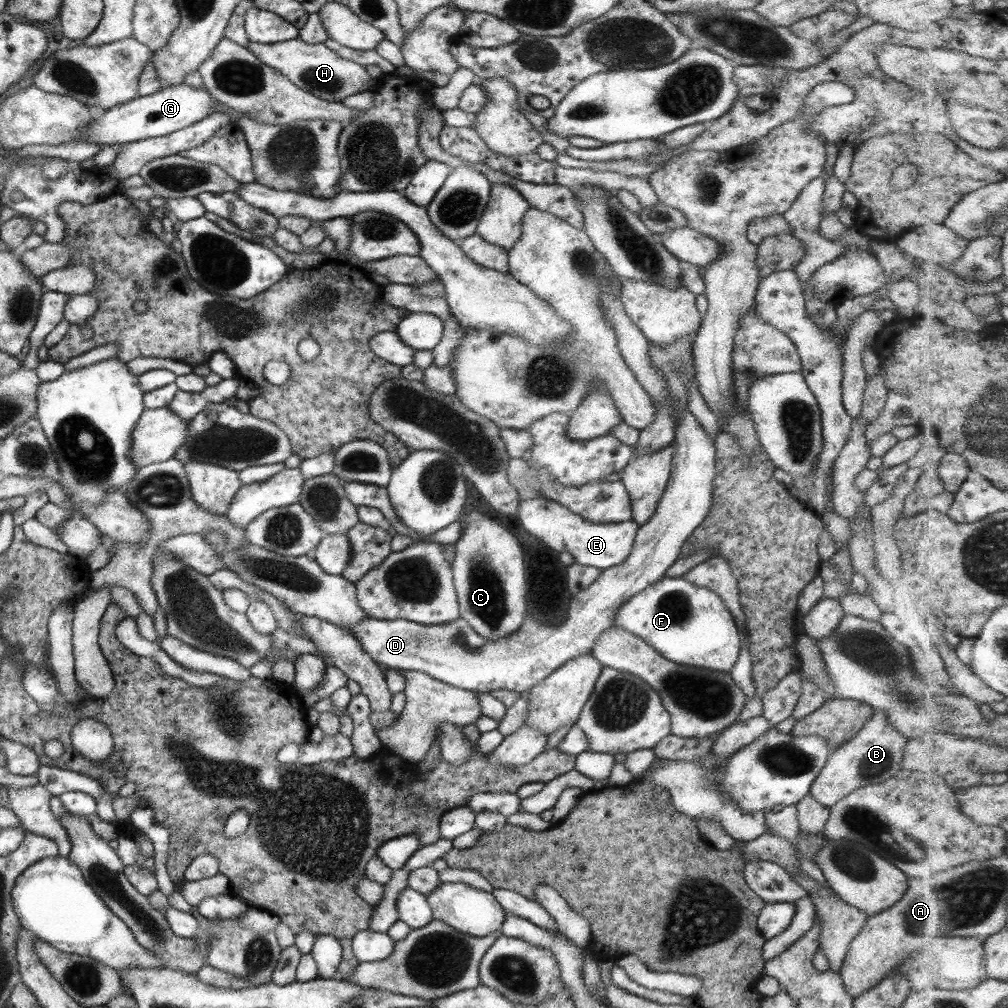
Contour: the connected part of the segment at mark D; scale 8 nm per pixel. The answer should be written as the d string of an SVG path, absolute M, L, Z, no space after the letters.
M670 402L674 406L674 432L672 440L671 473L667 486L661 498L655 506L651 518L642 526L638 526L635 538L627 558L621 564L611 566L600 571L599 576L585 590L571 596L565 617L555 621L555 625L541 625L533 618L527 616L523 624L511 635L499 639L483 639L463 620L457 619L438 625L420 625L405 619L379 620L365 618L361 622L355 622L351 628L344 628L355 641L359 642L361 649L379 666L389 669L409 670L423 672L439 682L477 692L491 692L491 690L511 690L519 694L529 690L548 674L559 669L565 662L577 656L591 652L597 635L602 630L613 627L613 616L617 608L627 602L634 594L647 588L650 584L661 580L665 571L679 557L681 546L686 542L697 526L706 518L711 508L711 482L715 474L715 450L714 441L709 439L697 420L678 402Z

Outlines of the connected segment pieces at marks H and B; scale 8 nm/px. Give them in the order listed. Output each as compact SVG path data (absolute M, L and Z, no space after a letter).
M296 37L277 44L248 42L246 49L263 64L278 70L297 88L325 101L341 102L341 99L363 91L363 85L367 85L367 81L370 80L363 66L340 58L323 43L304 44Z
M873 710L871 718L867 718L867 722L860 727L853 738L830 752L823 768L811 782L808 794L821 806L830 807L853 789L868 784L879 784L893 777L901 769L899 763L903 759L903 749L907 740L891 726L891 722L887 722L883 712Z

